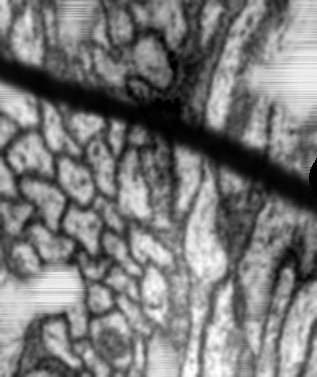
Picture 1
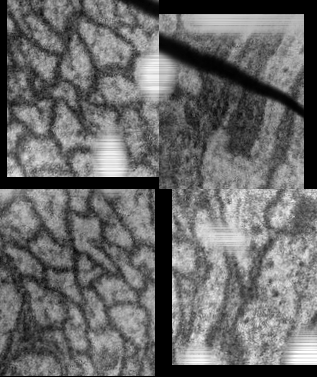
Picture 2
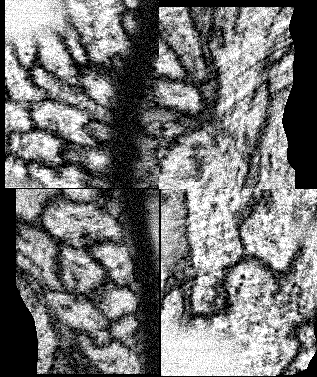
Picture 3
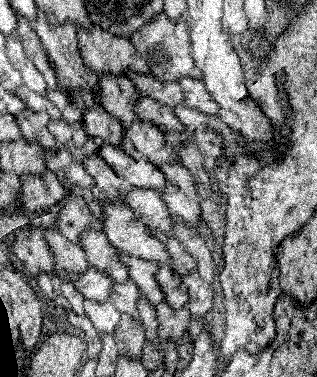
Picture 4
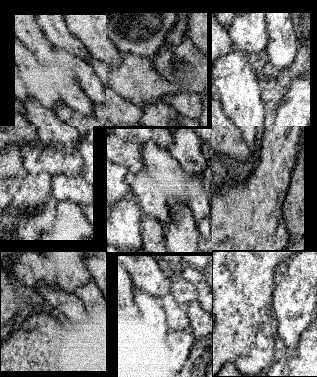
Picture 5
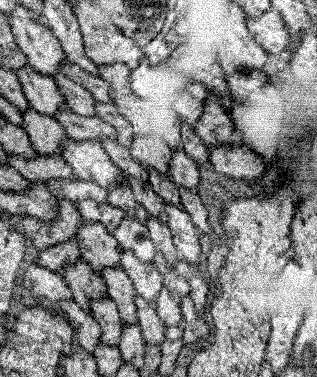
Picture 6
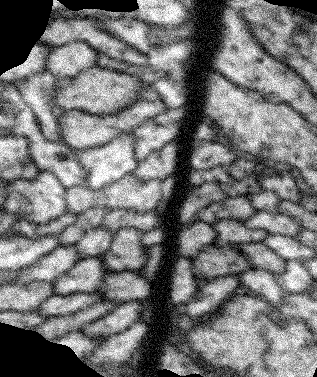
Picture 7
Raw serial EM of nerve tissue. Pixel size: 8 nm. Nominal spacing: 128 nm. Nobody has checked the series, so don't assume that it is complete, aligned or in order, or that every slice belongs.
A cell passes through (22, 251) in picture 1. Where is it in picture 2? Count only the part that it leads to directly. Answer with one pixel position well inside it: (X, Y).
(25, 264)

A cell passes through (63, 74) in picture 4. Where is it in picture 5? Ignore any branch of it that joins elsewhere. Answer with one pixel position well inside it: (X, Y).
(106, 104)

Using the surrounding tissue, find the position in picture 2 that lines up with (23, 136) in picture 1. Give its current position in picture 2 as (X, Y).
(19, 119)

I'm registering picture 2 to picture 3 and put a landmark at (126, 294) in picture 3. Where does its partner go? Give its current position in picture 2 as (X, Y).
(75, 261)

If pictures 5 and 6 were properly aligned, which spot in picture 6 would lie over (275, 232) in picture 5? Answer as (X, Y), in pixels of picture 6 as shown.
(286, 225)

